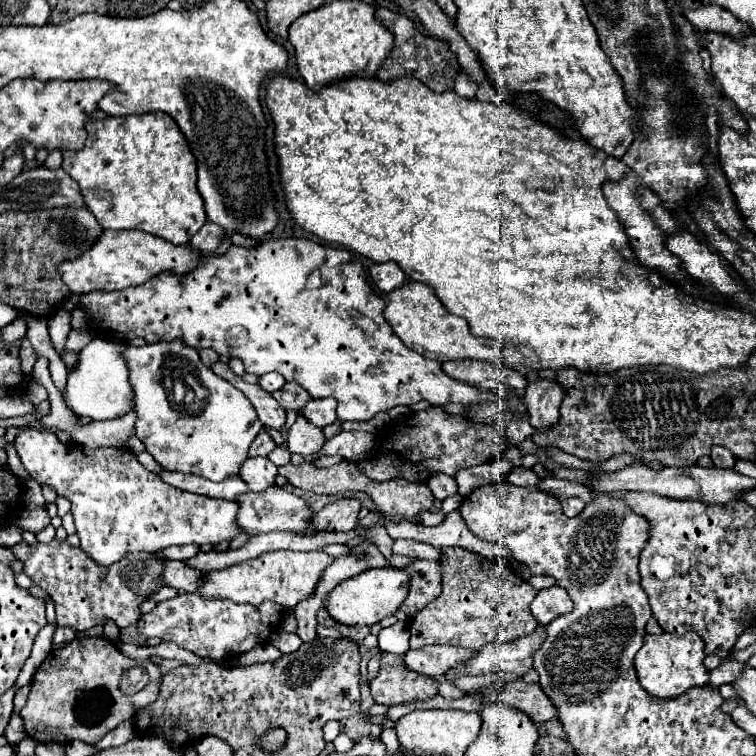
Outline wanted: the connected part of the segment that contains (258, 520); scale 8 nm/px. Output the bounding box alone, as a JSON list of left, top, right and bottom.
[235,485,317,535]

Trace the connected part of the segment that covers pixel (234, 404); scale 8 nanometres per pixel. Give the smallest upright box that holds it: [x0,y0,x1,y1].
[123,343,263,481]

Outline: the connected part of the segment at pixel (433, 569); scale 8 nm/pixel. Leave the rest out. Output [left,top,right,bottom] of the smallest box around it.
[395,561,443,621]

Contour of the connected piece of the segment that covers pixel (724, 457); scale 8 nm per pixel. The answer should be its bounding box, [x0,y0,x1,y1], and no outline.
[711,447,735,469]

